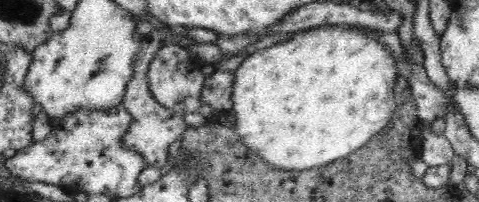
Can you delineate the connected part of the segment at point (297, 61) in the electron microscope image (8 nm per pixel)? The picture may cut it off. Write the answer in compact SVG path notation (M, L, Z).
M323 25L323 27L315 28L319 29L309 31L305 35L295 35L289 41L277 43L272 47L267 47L249 55L234 72L231 96L233 111L230 115L235 123L237 135L246 147L258 153L267 165L281 171L303 171L303 169L313 169L313 167L321 167L321 165L333 163L337 159L343 159L343 157L355 153L375 134L385 129L391 122L391 117L395 114L394 87L396 79L399 77L396 66L397 60L391 56L391 52L387 48L383 48L383 44L375 38L375 35L370 33L371 29L366 31L367 28L349 25Z

